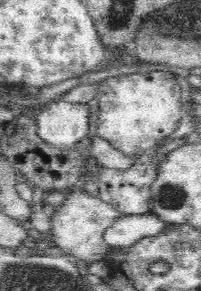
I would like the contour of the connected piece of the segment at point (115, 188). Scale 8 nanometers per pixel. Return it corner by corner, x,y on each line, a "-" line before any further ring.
151,71
144,74
123,74
110,77
104,80
97,87
95,101
99,105
96,135
106,139
117,151
134,157
134,162
127,169
99,168
99,175
109,175
109,177
99,177
97,187
99,188
99,198
111,204
117,211
127,215
149,214
153,209
151,201
151,189
155,179
157,179
157,165
160,161
151,158
157,153
157,149
163,147
163,138
171,135
181,121
181,87
174,74
164,71

